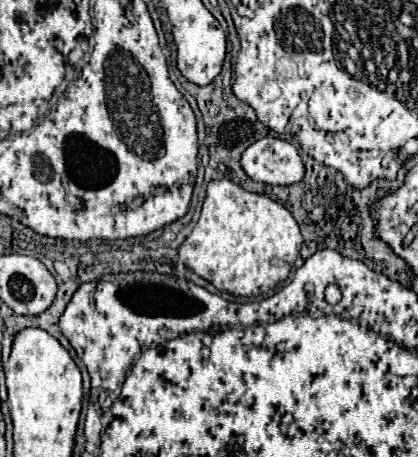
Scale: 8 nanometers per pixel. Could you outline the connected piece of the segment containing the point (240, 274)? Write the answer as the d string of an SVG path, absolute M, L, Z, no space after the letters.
M222 179L208 183L200 219L178 249L178 257L218 291L258 297L286 281L300 247L300 227L284 205Z

